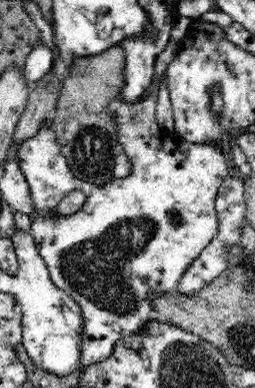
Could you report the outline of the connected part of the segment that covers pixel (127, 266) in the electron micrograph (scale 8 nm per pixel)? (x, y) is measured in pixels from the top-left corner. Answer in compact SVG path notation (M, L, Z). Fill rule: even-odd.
M180 16L174 24L170 43L166 44L166 50L156 58L155 85L144 99L138 103L123 103L114 114L119 149L131 159L132 170L128 176L110 180L102 186L75 178L61 153L54 131L48 126L43 126L21 146L21 166L38 209L38 216L30 218L29 233L37 244L53 283L75 300L83 317L81 354L77 369L80 372L108 358L118 341L148 332L148 324L152 322L155 312L155 306L151 304L152 296L173 295L186 269L218 232L220 222L215 200L220 185L228 177L224 156L216 150L214 143L200 145L185 141L176 133L160 128L156 121L159 80L175 60L175 49L185 38L191 22L191 18ZM71 189L80 189L86 195L82 208L73 215L61 218L52 219L47 216L49 210L56 208L59 200ZM174 212L180 216L180 222L171 222L167 218Z

